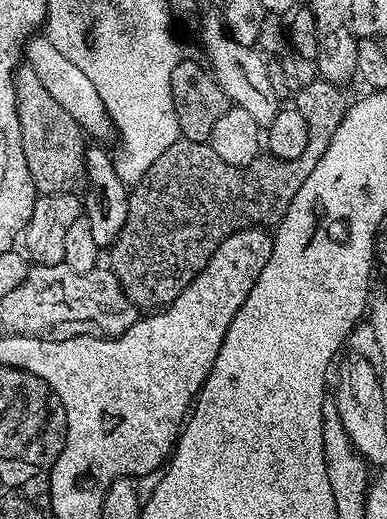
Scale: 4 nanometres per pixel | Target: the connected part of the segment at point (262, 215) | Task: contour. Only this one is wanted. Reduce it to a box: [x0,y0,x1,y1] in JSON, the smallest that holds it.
[109,77,349,309]

